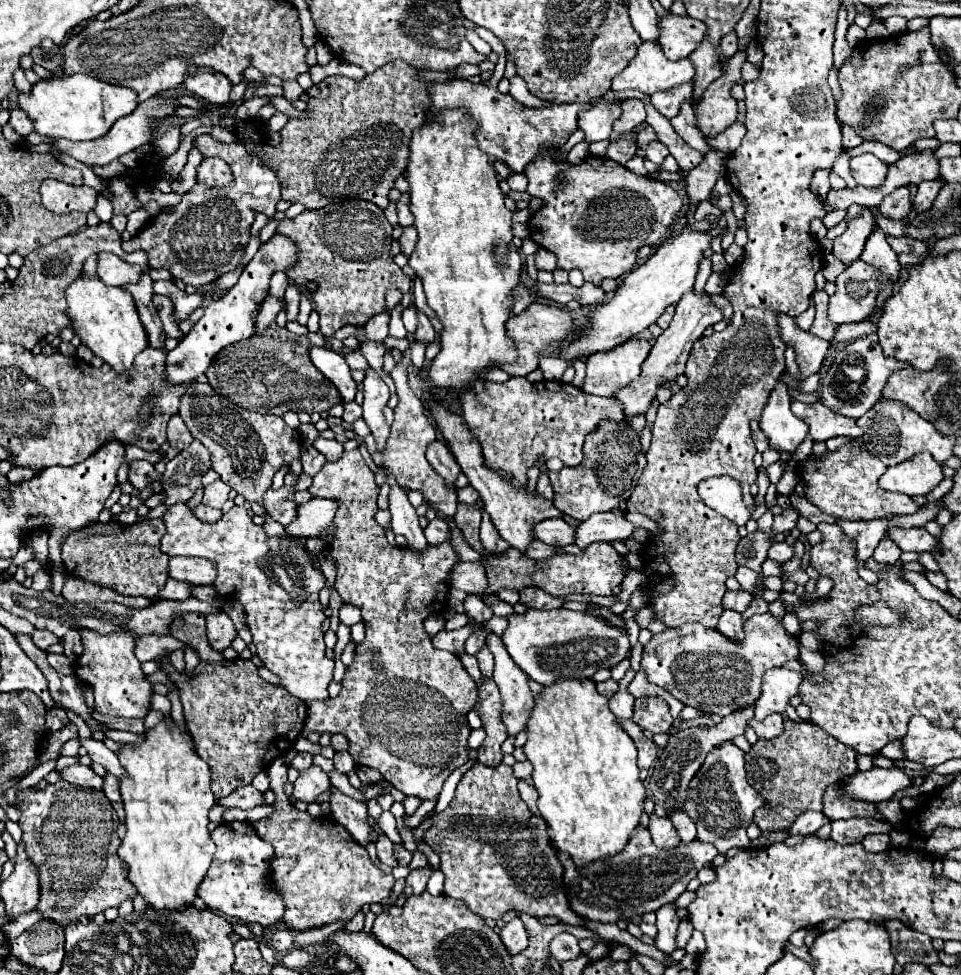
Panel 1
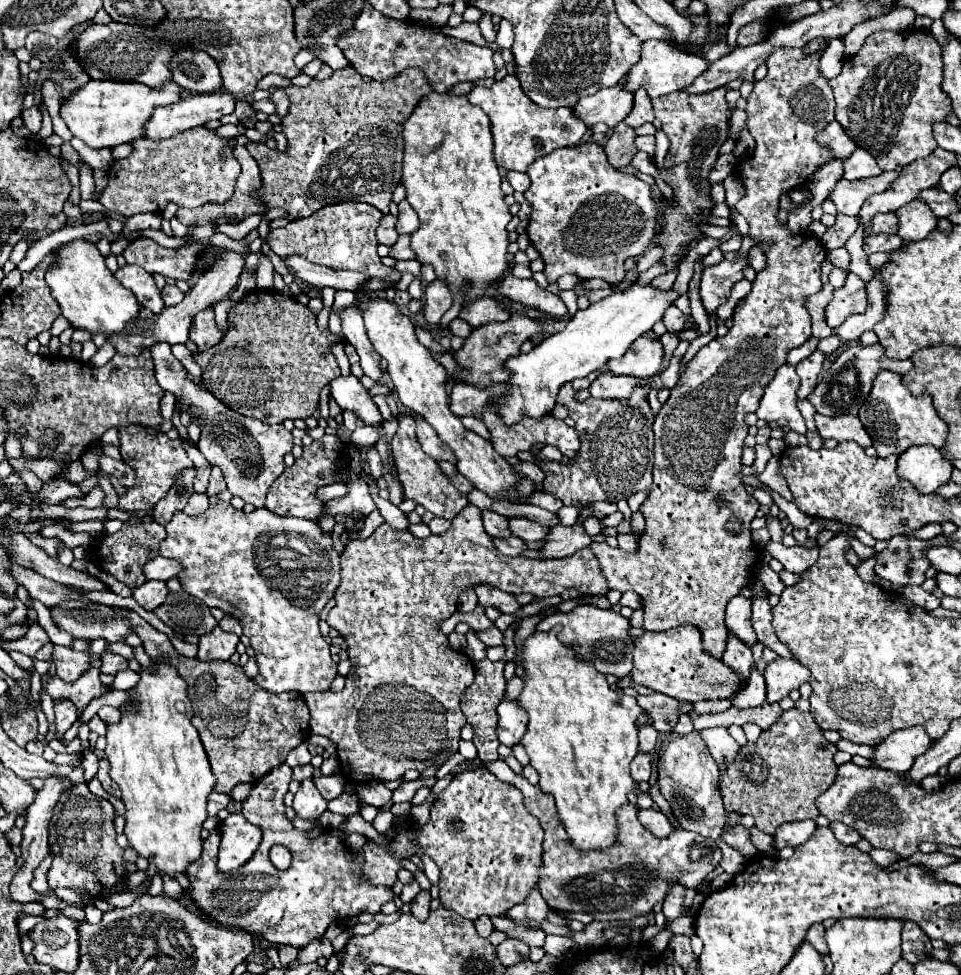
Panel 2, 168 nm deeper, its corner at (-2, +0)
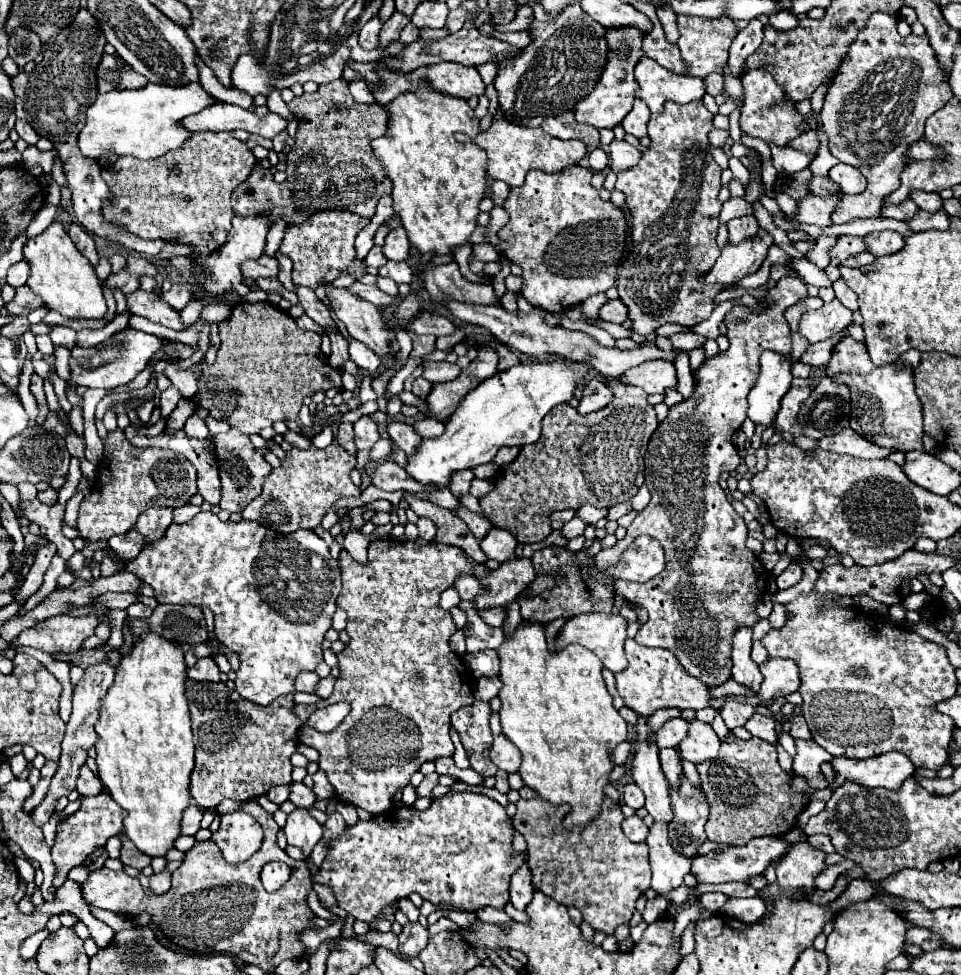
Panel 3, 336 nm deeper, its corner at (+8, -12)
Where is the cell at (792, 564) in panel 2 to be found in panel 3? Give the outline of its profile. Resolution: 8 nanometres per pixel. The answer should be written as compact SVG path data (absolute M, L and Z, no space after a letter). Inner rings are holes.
M790 563L790 565L776 577L776 585L778 585L778 589L792 587L800 577L802 577L802 569L800 569L800 565L798 565L798 563Z

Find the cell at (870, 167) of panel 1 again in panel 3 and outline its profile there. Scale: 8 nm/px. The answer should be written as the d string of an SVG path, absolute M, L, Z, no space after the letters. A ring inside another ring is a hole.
M838 163L830 169L830 179L840 187L840 193L846 195L856 195L866 189L866 177L852 165Z

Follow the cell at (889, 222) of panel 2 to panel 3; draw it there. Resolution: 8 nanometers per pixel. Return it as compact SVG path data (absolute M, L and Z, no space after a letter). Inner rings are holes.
M842 235L838 237L838 243L832 247L830 255L832 255L832 265L840 265L844 259L854 257L858 253L866 251L866 243L864 237L854 237L854 235Z

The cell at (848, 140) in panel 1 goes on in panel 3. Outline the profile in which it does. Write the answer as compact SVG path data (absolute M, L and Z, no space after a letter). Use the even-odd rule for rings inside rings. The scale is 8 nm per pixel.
M810 127L806 133L802 133L802 137L798 137L798 141L790 141L790 147L792 147L792 149L798 149L798 151L804 151L804 153L818 155L820 141L818 141L816 129Z

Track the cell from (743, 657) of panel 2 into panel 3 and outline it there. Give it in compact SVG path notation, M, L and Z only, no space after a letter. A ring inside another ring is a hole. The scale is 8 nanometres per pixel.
M726 695L726 697L722 697L722 701L724 701L724 705L720 707L720 715L722 715L726 727L730 727L730 729L744 725L756 711L754 705L740 703L736 695Z

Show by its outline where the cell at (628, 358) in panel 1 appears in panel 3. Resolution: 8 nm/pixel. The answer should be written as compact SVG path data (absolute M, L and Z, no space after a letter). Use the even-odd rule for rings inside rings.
M654 359L628 369L620 381L642 387L646 393L664 393L666 387L676 387L676 369L672 361Z

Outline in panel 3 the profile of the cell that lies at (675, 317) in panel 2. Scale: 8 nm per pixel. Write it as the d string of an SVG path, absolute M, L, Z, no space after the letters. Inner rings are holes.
M674 333L668 339L674 345L674 349L686 349L686 351L692 351L694 347L700 347L706 341L702 335L694 335L694 333Z

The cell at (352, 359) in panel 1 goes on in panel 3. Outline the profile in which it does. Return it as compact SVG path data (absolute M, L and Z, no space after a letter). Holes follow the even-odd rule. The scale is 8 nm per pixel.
M328 333L330 335L330 341L332 341L332 353L330 353L330 357L328 357L328 363L336 369L336 371L340 371L342 367L344 367L344 363L350 359L348 357L348 343L346 343L346 339L338 333L338 335L332 335L332 333Z

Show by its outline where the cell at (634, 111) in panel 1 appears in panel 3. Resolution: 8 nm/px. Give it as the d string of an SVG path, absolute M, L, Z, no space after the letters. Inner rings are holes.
M636 99L632 111L628 113L628 117L624 117L622 127L624 127L626 133L630 133L630 135L642 139L642 137L646 137L646 125L648 125L648 119L650 119L648 105L642 103L642 99Z

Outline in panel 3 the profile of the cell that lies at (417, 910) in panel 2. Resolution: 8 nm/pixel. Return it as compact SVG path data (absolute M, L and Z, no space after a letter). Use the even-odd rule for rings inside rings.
M408 923L404 925L398 939L400 939L400 953L416 957L428 943L428 929L422 927L420 923Z

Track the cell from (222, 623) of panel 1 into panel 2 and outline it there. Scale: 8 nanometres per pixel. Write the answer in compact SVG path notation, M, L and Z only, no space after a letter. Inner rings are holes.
M220 627L200 637L198 645L198 659L200 661L228 661L236 653L236 643L240 641L238 635L226 633Z

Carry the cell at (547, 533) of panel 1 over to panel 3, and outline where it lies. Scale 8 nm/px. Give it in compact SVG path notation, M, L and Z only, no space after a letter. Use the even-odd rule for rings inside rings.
M492 527L480 545L490 559L504 563L504 561L516 559L516 543L518 541L516 541L516 537L510 535L510 531Z

